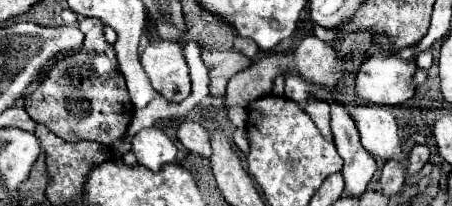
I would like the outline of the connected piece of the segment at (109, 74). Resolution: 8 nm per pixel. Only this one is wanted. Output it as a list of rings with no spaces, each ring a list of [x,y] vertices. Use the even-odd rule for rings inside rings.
[[[97,17],[79,21],[79,29],[85,33],[83,47],[75,55],[55,63],[47,77],[25,97],[25,111],[35,123],[45,125],[65,141],[75,143],[87,139],[113,147],[127,133],[133,107],[117,65],[115,49],[105,41],[103,27],[105,23]]]

